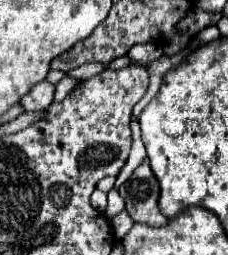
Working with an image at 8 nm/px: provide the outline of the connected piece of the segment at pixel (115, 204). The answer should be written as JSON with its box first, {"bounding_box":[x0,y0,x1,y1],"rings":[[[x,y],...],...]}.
{"bounding_box":[106,189,124,217],"rings":[[[112,189],[112,191],[108,193],[108,209],[106,209],[106,215],[108,215],[108,217],[114,217],[114,215],[120,213],[122,209],[124,209],[124,199],[120,197],[118,189]]]}

